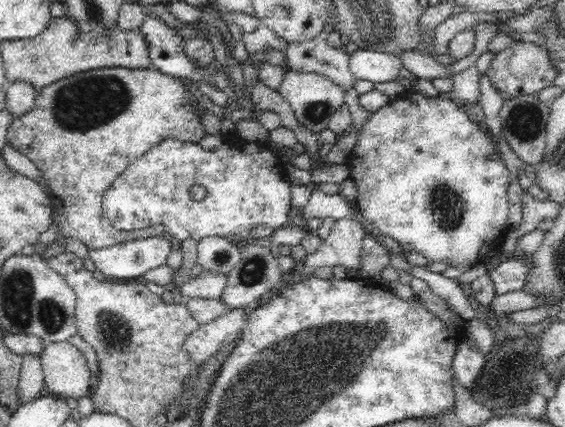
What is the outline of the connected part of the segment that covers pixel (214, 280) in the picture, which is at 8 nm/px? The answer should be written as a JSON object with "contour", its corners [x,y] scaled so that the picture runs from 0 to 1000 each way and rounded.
{"contour":[[[350,632],[340,653],[315,677],[317,705],[333,700],[373,700],[386,705],[402,665],[402,646],[395,639],[365,639]]]}

